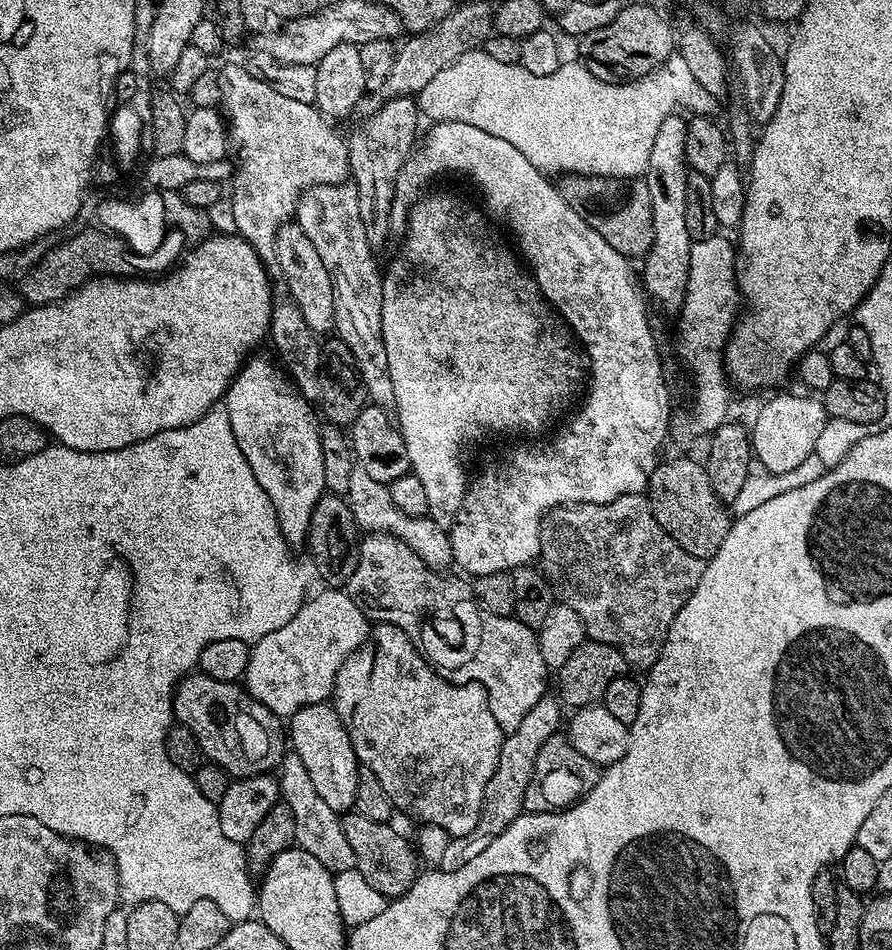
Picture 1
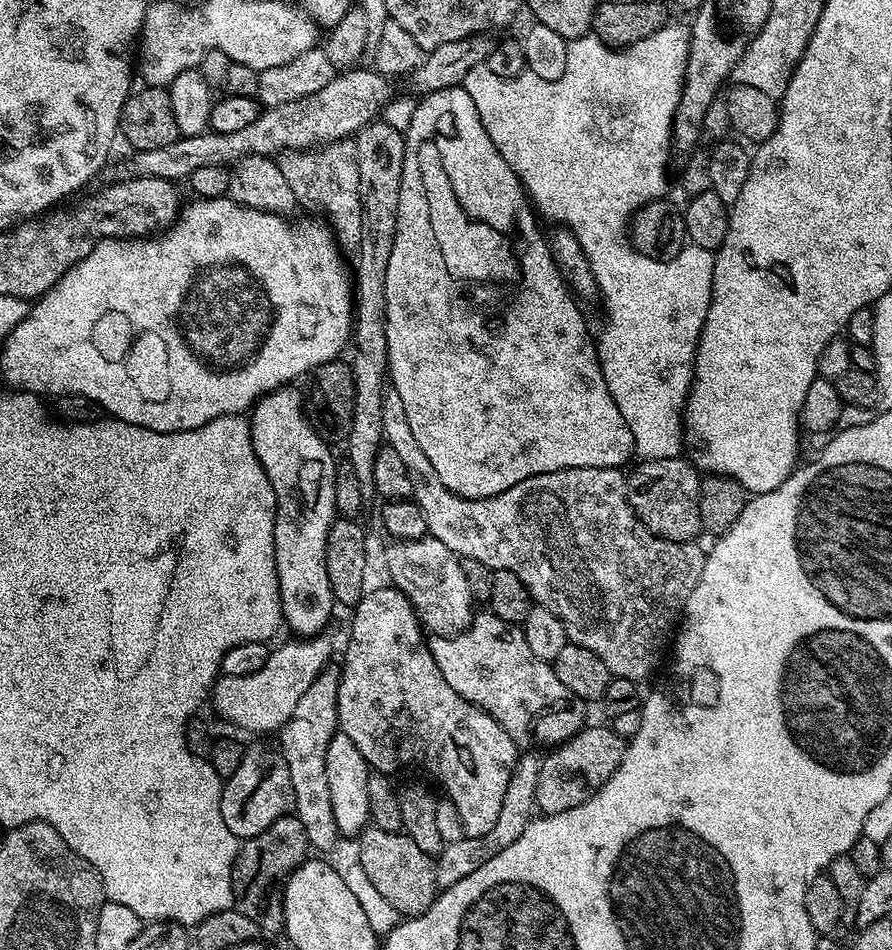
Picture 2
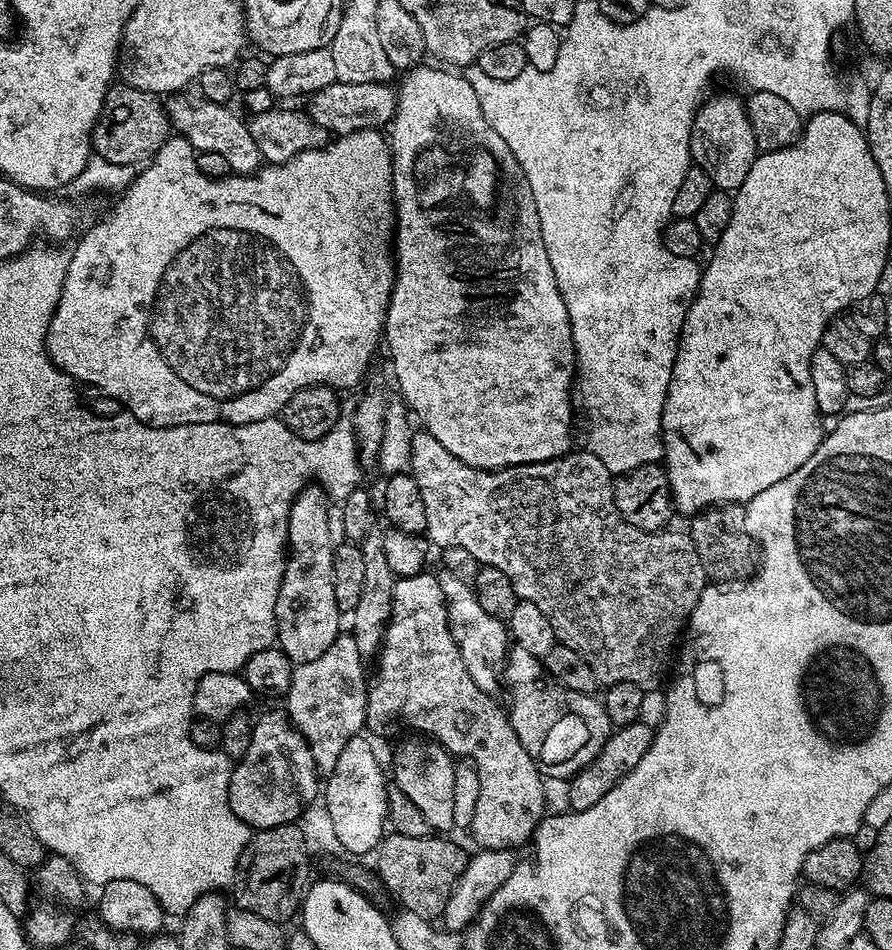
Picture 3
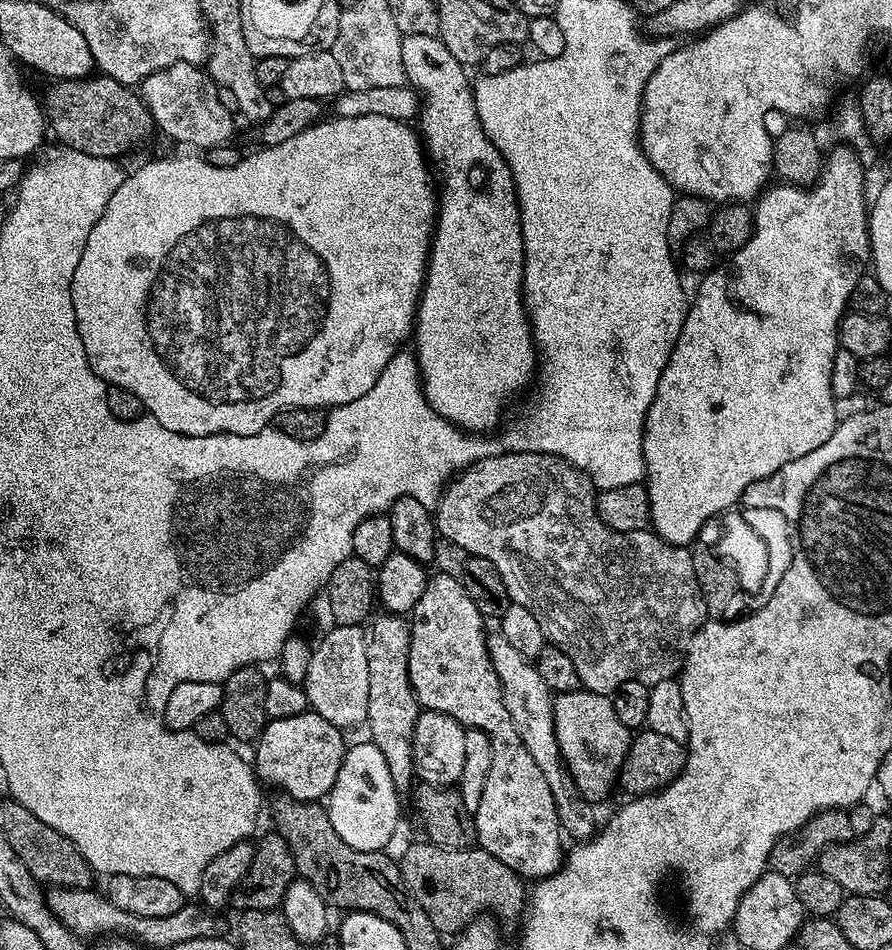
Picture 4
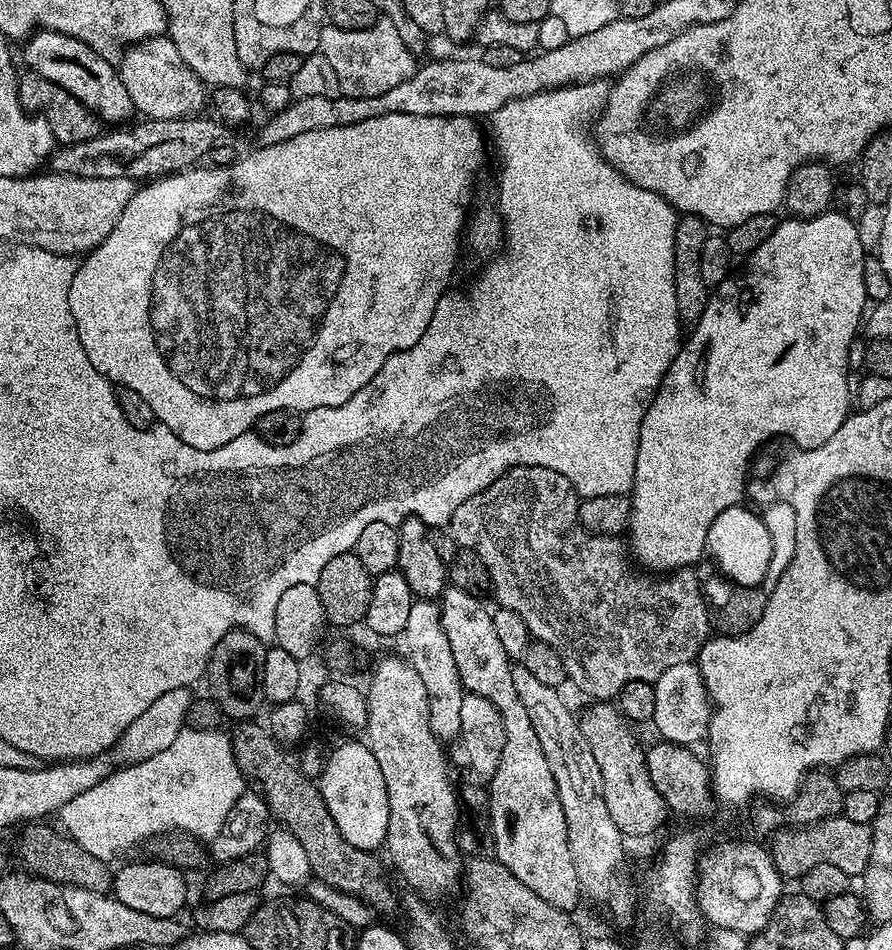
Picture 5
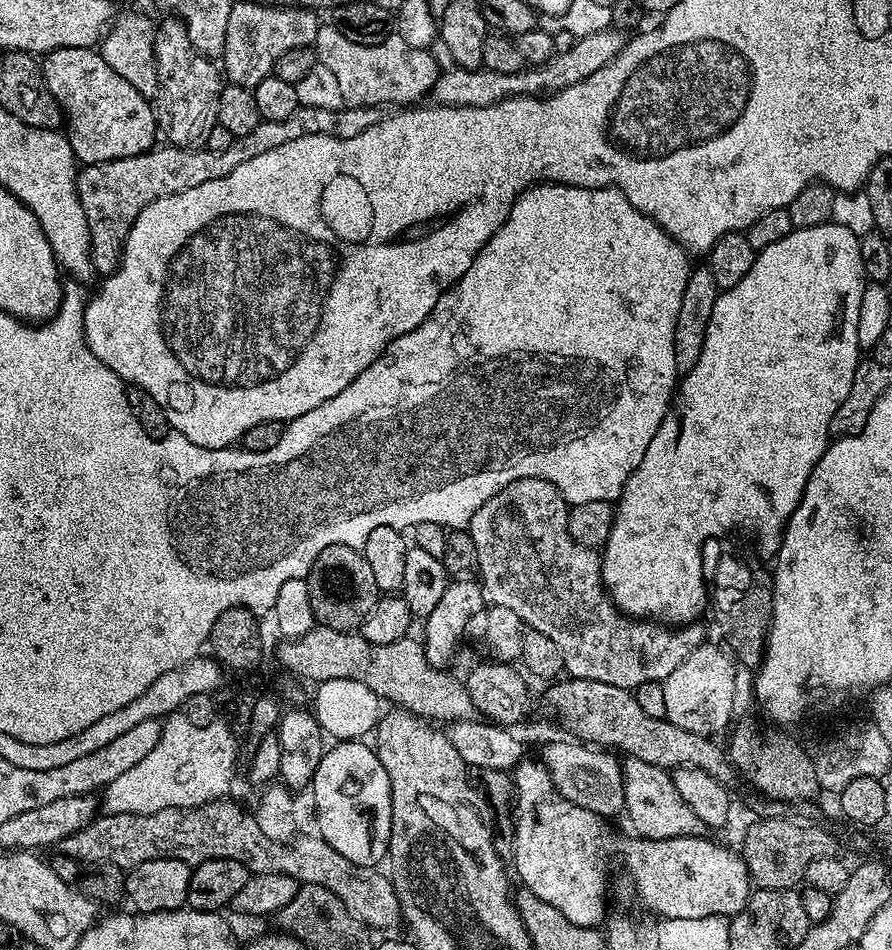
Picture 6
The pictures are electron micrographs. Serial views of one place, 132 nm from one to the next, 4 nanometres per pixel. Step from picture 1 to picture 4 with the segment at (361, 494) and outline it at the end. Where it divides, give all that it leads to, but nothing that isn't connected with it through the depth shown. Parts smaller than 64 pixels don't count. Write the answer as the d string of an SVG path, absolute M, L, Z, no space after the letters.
M492 630L486 636L488 642L488 657L494 666L494 674L498 674L498 682L502 686L502 694L506 702L506 710L510 710L510 718L514 722L514 730L518 730L518 738L522 738L522 746L530 750L530 758L538 762L538 770L546 778L550 790L554 794L556 813L560 819L560 827L568 832L576 842L583 842L596 835L596 812L593 801L584 799L580 790L572 780L560 759L560 747L556 737L556 723L554 722L554 693L548 689L546 682L542 682L542 674L538 674L535 663L529 657L518 654L510 642L499 630Z

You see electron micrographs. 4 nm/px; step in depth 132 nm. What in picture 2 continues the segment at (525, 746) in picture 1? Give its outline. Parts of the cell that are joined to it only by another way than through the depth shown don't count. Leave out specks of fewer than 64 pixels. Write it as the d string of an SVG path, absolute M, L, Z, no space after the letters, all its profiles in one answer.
M532 752L526 753L525 756L523 753L517 759L516 766L512 770L510 786L506 786L506 794L502 798L502 811L498 813L498 822L494 822L494 830L490 830L490 834L477 840L465 838L453 844L445 844L443 852L436 860L437 885L447 886L466 878L474 870L478 870L478 866L482 866L482 862L486 862L490 858L494 858L494 854L506 850L506 846L510 846L510 842L514 842L514 838L518 838L518 834L522 834L522 830L526 830L526 826L533 820L534 813L537 811L536 791L538 790L540 761L541 757L535 756Z

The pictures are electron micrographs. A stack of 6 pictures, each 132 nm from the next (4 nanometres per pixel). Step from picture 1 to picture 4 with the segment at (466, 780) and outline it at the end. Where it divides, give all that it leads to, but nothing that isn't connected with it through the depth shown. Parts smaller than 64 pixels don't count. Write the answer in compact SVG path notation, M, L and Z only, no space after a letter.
M433 575L426 590L422 590L422 598L418 598L414 610L410 613L408 681L412 683L412 693L416 695L416 703L421 709L440 711L444 715L452 716L464 728L477 728L492 737L494 758L490 758L490 774L486 774L482 802L478 802L478 810L474 814L476 844L494 854L498 862L510 866L510 870L514 870L517 876L535 882L560 871L562 829L550 785L546 783L542 770L538 770L538 762L530 758L530 750L522 746L522 738L518 738L518 730L514 730L510 710L506 710L498 674L494 674L494 666L488 657L484 624L485 617L480 615L478 606L474 606L470 594L466 594L457 577Z

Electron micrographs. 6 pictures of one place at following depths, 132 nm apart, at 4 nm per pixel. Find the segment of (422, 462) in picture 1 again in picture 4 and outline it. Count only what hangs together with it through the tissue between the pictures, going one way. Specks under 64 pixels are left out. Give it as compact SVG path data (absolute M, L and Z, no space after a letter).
M404 36L402 42L402 66L406 70L406 78L411 87L418 90L422 97L418 113L418 132L426 141L426 152L438 173L438 211L434 221L432 233L432 247L428 250L428 271L424 273L424 286L420 290L420 302L416 306L416 319L414 321L414 341L416 349L414 355L416 364L420 368L420 379L424 386L424 396L428 405L438 415L451 424L464 430L480 430L476 428L492 428L500 420L500 411L504 408L504 400L508 400L519 388L528 384L528 375L535 373L538 368L538 353L536 341L532 339L532 325L528 322L528 314L524 307L524 243L522 242L522 226L520 225L520 204L516 200L516 183L512 171L502 154L490 142L490 138L482 130L476 113L476 98L472 95L470 76L465 69L450 54L450 50L441 47L438 54L440 60L420 61L424 48L415 36Z

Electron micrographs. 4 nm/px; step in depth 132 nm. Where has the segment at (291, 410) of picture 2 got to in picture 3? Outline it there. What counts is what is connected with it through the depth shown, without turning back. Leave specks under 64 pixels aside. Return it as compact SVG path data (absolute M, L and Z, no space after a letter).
M306 486L297 494L288 519L288 546L276 603L275 643L286 654L286 658L292 660L293 665L314 662L314 658L321 656L330 647L330 642L334 642L334 638L342 634L340 628L342 613L338 602L334 602L334 566L332 565L334 524L333 521L332 524L328 521L328 504L330 505L330 497L323 487Z

